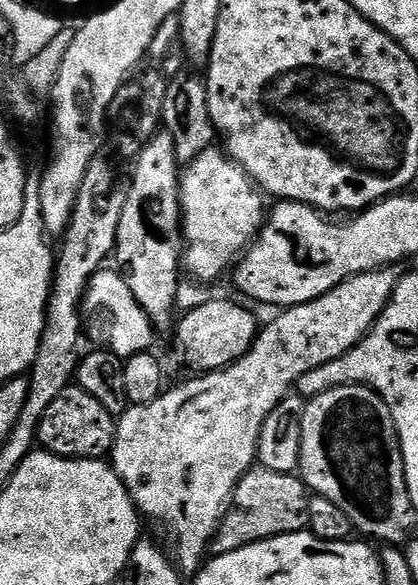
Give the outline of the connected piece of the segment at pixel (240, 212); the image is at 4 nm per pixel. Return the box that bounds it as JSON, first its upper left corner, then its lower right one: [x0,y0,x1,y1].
[180,149,266,279]

